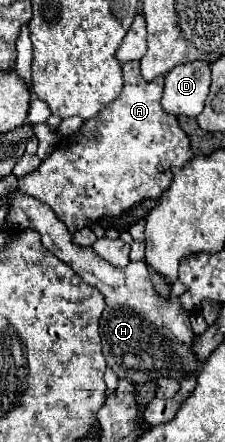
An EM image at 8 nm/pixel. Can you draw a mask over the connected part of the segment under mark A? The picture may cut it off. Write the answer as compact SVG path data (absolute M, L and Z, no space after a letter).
M137 60L125 62L121 94L109 106L105 106L105 110L101 110L101 114L93 118L93 122L83 122L83 126L75 134L61 140L35 172L21 178L19 180L21 194L27 194L47 204L71 234L99 218L119 216L121 212L143 200L159 198L169 186L171 166L185 166L185 162L193 158L187 134L179 128L177 116L167 114L163 110L161 96L163 80L157 78L145 82L139 74L139 62Z

